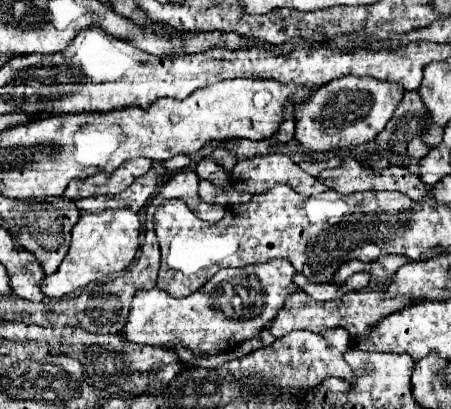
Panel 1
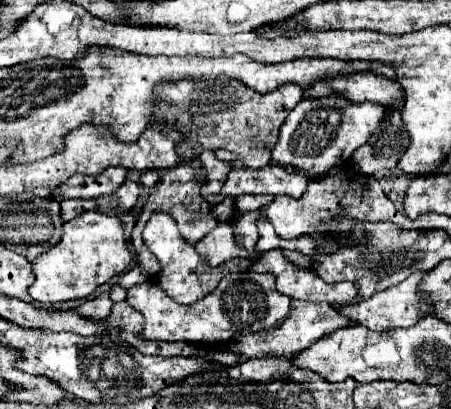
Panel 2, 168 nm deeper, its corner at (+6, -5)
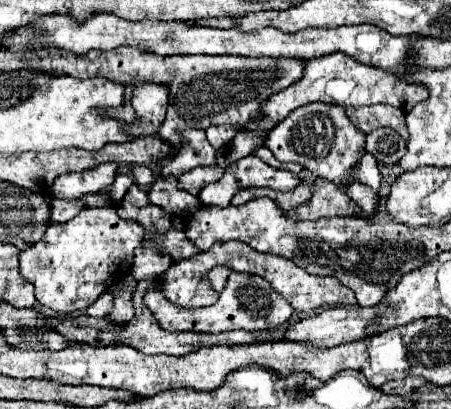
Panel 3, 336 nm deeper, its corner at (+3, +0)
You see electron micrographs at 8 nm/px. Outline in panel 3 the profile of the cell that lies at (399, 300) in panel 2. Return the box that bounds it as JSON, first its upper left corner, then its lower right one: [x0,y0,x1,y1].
[285,306,375,348]

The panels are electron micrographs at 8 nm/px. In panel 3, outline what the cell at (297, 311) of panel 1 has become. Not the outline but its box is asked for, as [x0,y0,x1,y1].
[49,280,257,356]

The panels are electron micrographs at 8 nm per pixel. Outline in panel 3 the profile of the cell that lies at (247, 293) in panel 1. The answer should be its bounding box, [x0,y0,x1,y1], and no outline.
[145,272,293,332]

